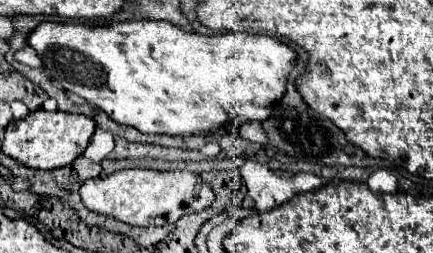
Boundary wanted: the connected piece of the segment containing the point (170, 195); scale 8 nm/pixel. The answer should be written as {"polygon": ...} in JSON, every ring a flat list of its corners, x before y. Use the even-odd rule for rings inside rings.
{"polygon":[[127,169,117,171,107,177,87,179,79,195,83,205,95,213,115,217,123,223,149,227,149,225,169,225,187,213,199,213,207,209,215,195,209,183,199,175,187,171,147,171,147,169]]}

